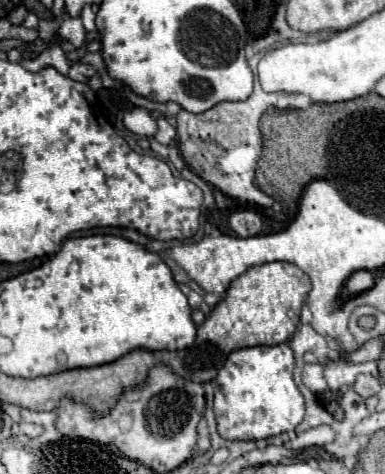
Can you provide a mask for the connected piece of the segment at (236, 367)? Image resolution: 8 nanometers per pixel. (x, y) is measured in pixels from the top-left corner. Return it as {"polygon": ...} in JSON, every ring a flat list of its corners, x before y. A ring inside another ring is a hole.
{"polygon":[[288,343,232,351,212,381,218,433,226,439,254,441,292,431,304,417,304,399,292,379,292,373,294,353]]}

